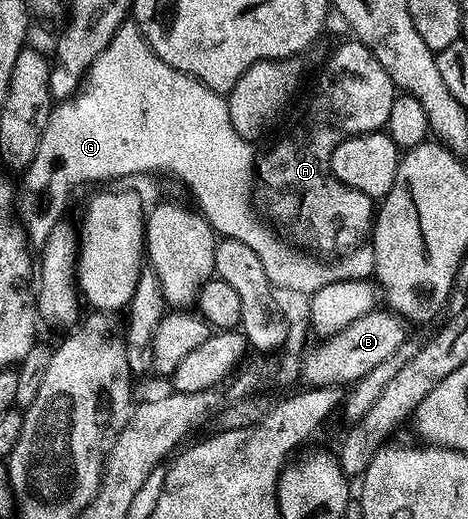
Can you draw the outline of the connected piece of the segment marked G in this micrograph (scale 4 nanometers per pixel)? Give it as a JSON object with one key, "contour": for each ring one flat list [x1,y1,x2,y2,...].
{"contour":[[127,21,120,25,120,29,116,29,116,33,112,37,112,41,108,41,108,45,104,49,104,53,100,53,100,57,96,57,96,61,92,61,92,65,86,71,86,77,82,80,81,86,68,99,63,99,51,110,48,117,48,125,44,129,44,133,40,137,40,149,36,149,36,157,32,157,32,161,26,167,24,174,21,176,22,187,20,183,20,198,16,203,16,215,20,220,20,226,26,233,26,242,31,248,40,249,48,241,52,229,56,229,56,225,63,222,66,211,66,202,70,199,74,187,78,187,81,183,102,183,105,179,122,179,125,175,154,175,159,171,162,175,171,175,174,179,179,179,184,186,190,190,190,195,195,199,197,210,201,211,202,216,210,222,210,227,222,239,235,239,244,245,248,245,248,249,252,249,252,253,256,253,256,257,260,257,260,265,264,265,264,273,268,277,268,281,274,288,286,289,292,291,299,297,309,297,314,292,320,290,324,285,335,283,336,281,344,281,345,279,370,279,374,273,374,249,373,246,363,245,355,247,352,251,347,251,345,255,335,258,333,261,323,261,321,258,309,259,306,255,297,255,288,244,282,239,277,239,264,224,258,220,258,215,254,212,254,203,250,200,250,190,256,187,256,151,252,148,251,140,240,137,240,133,236,133,236,129,232,129,232,117,228,113,228,105,226,99,215,93,212,89,208,89,198,79,193,79,191,75,184,74,183,71,177,71,168,66,164,61,160,61,160,57,156,57,156,53,148,45,148,41,140,33,138,24,133,21]]}

